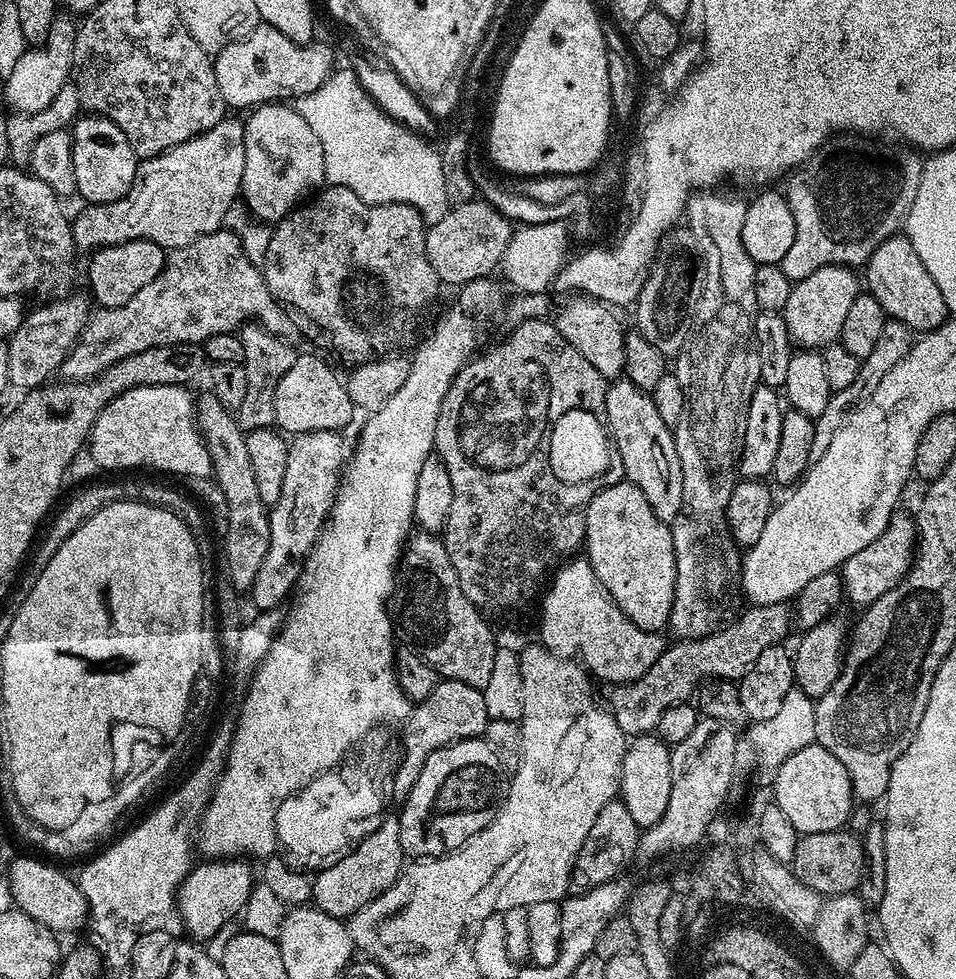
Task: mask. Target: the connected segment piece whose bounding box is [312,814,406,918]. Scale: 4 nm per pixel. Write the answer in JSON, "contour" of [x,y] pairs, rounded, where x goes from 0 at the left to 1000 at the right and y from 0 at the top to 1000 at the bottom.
{"contour":[[[414,831],[405,834],[399,837],[395,848],[391,848],[373,866],[362,872],[362,876],[329,892],[326,901],[329,926],[353,938],[366,938],[374,930],[379,930],[379,925],[399,915],[418,896],[425,882],[418,863],[418,835]]]}

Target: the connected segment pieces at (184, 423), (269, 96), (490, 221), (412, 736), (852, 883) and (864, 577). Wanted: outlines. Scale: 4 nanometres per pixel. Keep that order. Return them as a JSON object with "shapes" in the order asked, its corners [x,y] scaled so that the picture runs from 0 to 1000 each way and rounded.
{"shapes":[[[[190,392],[174,394],[144,394],[132,398],[118,407],[103,423],[96,436],[96,444],[90,455],[96,461],[96,470],[105,478],[114,478],[121,482],[124,478],[160,478],[163,482],[177,482],[180,486],[202,486],[205,490],[213,490],[223,485],[222,468],[209,434],[205,431],[205,415],[203,404]]],[[[275,22],[257,39],[241,43],[241,47],[224,57],[228,92],[235,107],[240,111],[263,112],[274,106],[305,104],[333,92],[346,78],[349,66],[346,51],[331,44],[310,45]]],[[[495,202],[486,208],[470,211],[469,218],[458,227],[454,227],[446,236],[446,259],[450,272],[454,272],[456,282],[465,291],[477,290],[484,292],[493,290],[495,286],[505,286],[514,283],[515,277],[524,273],[527,265],[527,256],[531,248],[536,246],[538,229],[527,222],[517,210],[503,202]]],[[[461,694],[457,697],[450,713],[438,716],[428,726],[426,735],[422,736],[423,769],[419,770],[418,781],[410,793],[410,809],[415,813],[415,818],[421,819],[429,811],[429,807],[433,807],[437,791],[441,791],[441,782],[446,782],[446,774],[450,774],[454,766],[477,760],[481,756],[505,753],[512,736],[503,704],[487,701],[487,697],[478,695]]],[[[890,848],[838,853],[826,886],[838,901],[862,917],[894,912],[906,890],[904,859]]],[[[939,521],[931,529],[927,541],[910,554],[903,562],[897,562],[893,570],[889,570],[881,577],[881,591],[883,603],[888,614],[907,619],[913,617],[923,607],[927,607],[935,599],[946,593],[946,587],[952,583],[956,565],[960,560],[960,542],[958,532],[946,521]]]]}

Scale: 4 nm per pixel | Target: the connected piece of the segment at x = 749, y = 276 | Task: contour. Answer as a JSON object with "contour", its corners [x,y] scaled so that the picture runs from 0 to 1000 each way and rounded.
{"contour":[[[729,194],[720,201],[720,208],[715,211],[718,232],[728,244],[730,260],[736,269],[736,295],[726,312],[725,336],[715,356],[705,368],[705,382],[709,390],[713,390],[715,403],[715,422],[705,438],[713,476],[713,521],[701,535],[707,570],[707,594],[699,641],[704,646],[704,651],[717,654],[730,654],[750,645],[766,617],[766,604],[771,604],[774,594],[776,564],[766,551],[759,524],[762,510],[772,493],[772,475],[778,460],[785,411],[789,398],[796,395],[791,352],[793,316],[789,308],[789,276],[792,271],[785,259],[780,259],[780,251],[776,247],[782,204],[773,204],[753,195],[757,194]]]}

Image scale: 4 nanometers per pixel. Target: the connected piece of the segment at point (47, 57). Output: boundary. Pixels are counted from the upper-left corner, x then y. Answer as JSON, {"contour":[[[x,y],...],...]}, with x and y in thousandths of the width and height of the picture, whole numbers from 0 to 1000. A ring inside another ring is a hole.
{"contour":[[[67,14],[60,15],[47,45],[30,48],[29,52],[23,55],[23,59],[19,59],[15,72],[10,72],[10,76],[3,79],[4,102],[13,114],[36,116],[40,112],[46,112],[48,108],[52,108],[52,103],[61,96],[61,92],[65,92],[65,88],[73,84],[82,25],[78,19],[75,21],[70,18],[75,19]]]}

